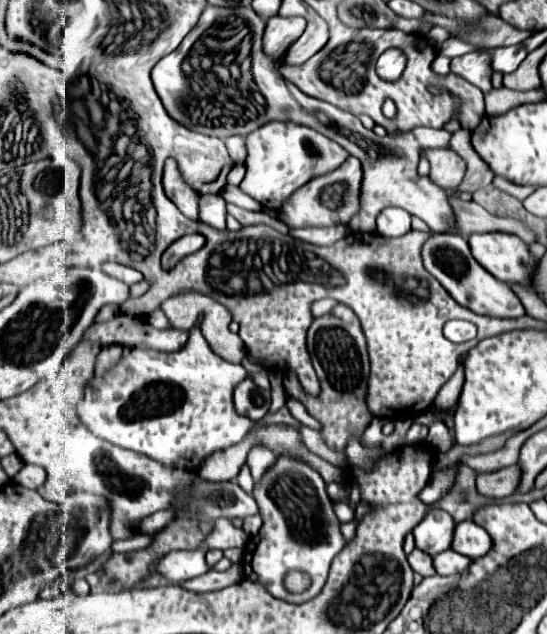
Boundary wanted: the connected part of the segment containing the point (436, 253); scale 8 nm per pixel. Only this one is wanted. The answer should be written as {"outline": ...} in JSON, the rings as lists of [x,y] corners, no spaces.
{"outline":[[[432,234],[424,248],[422,258],[426,270],[448,290],[448,294],[472,312],[494,318],[520,318],[526,314],[520,298],[504,284],[498,282],[488,270],[484,270],[472,256],[468,240],[460,234]]]}

